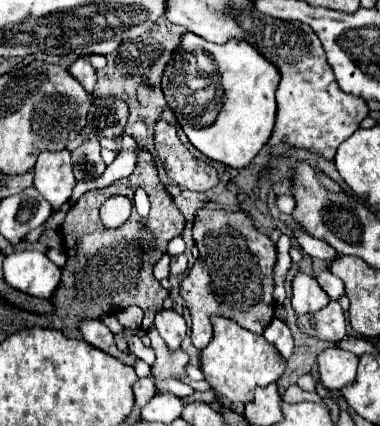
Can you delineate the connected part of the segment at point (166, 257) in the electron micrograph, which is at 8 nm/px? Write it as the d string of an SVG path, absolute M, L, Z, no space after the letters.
M164 253L159 261L154 265L153 273L158 281L168 278L170 274L170 262L171 256L168 253Z

